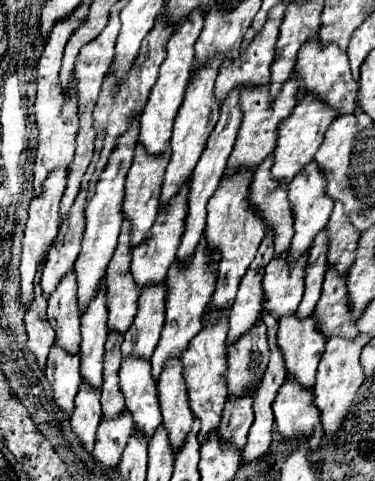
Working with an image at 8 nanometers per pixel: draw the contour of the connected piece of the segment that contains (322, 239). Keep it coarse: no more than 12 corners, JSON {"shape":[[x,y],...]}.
{"shape":[[326,235],[314,239],[304,267],[298,319],[312,315],[326,273]]}

